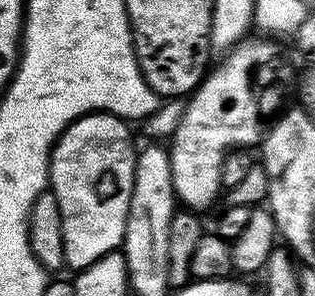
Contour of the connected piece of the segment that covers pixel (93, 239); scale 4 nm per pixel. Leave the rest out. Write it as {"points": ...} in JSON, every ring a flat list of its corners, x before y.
{"points":[[90,112,74,118,52,145,48,185,59,204,65,266,70,271,87,268,104,254,114,253,125,241,137,163,129,126,117,114]]}

